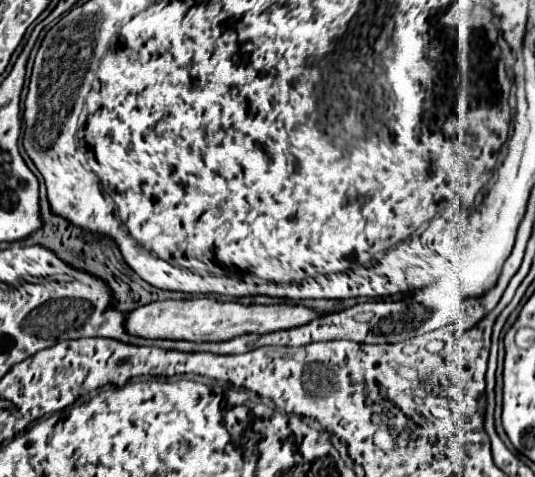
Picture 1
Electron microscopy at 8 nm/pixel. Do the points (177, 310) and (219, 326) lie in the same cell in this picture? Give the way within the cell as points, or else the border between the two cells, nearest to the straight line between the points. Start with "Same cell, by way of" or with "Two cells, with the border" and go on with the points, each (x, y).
Same cell, by way of (207, 323), (216, 326)

